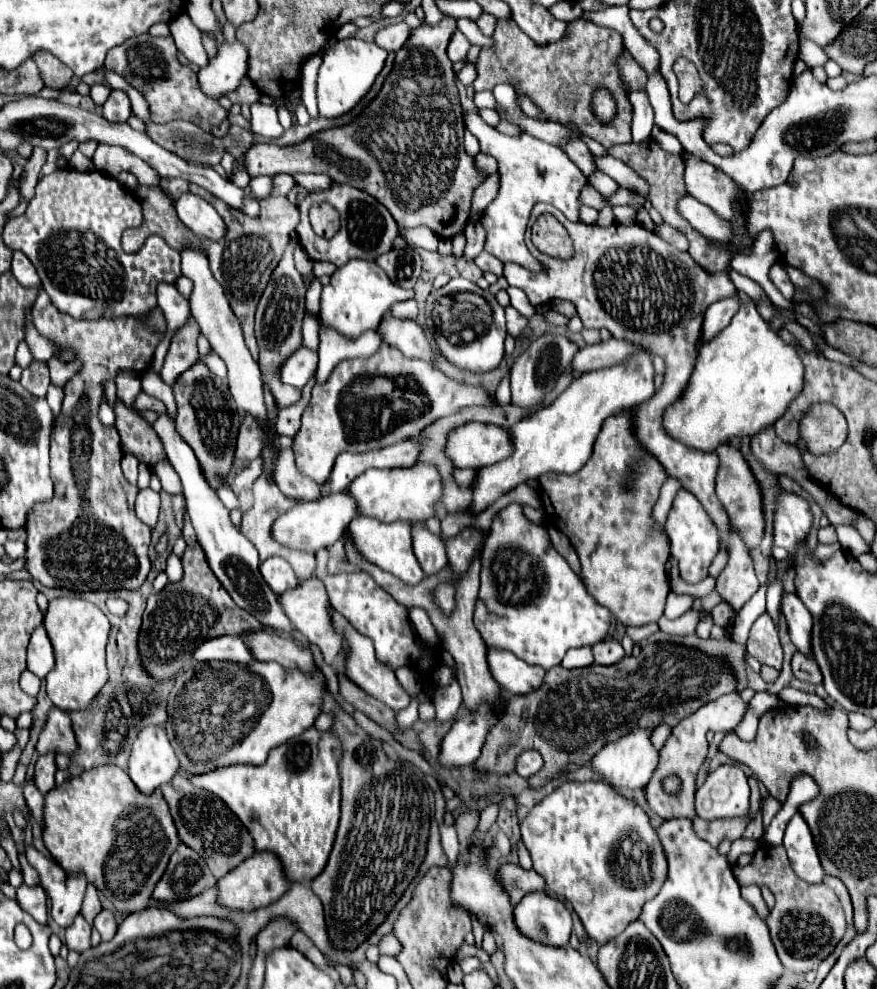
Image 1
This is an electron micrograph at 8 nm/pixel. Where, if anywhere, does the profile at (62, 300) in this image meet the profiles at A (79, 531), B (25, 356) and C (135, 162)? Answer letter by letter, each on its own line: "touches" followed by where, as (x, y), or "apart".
A: touches (88, 318)
B: apart
C: touches (105, 173)

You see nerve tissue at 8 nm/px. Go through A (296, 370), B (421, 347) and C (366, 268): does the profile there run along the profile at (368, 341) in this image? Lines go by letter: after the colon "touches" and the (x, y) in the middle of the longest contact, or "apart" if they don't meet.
A: touches (317, 362)
B: touches (381, 334)
C: touches (343, 334)

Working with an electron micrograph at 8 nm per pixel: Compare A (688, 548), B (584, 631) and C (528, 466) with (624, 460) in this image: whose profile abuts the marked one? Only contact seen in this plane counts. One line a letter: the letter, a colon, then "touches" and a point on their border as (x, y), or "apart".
A: touches (667, 539)
B: touches (594, 598)
C: touches (592, 448)

